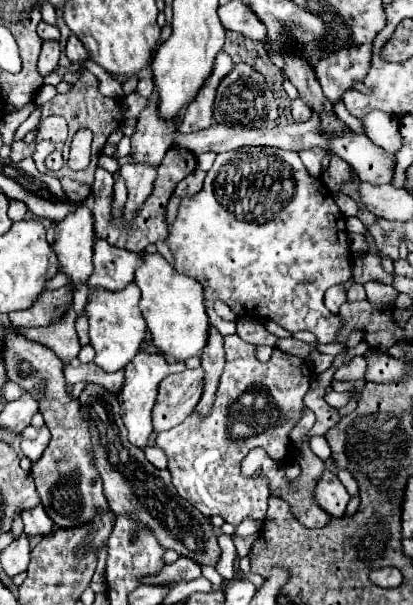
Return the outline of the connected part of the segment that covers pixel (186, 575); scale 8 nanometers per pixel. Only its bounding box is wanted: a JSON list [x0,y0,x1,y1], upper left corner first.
[144,556,200,586]

